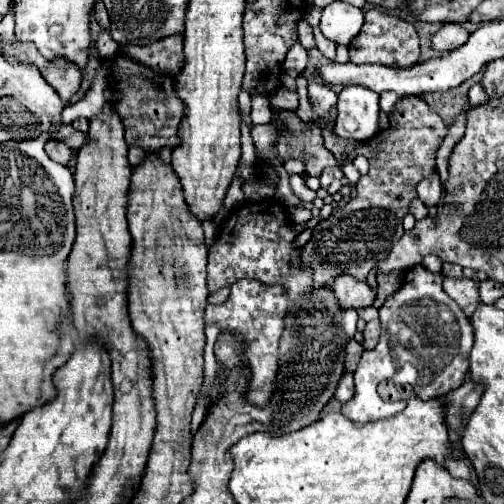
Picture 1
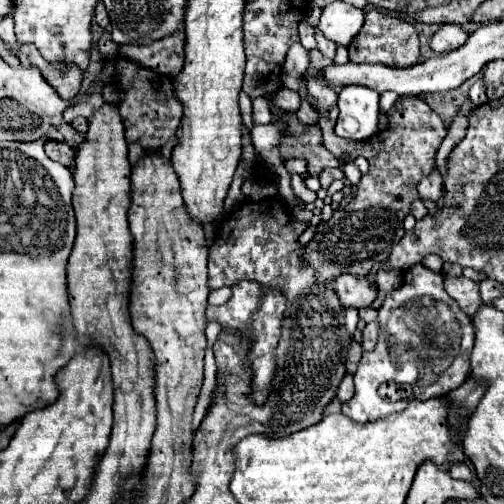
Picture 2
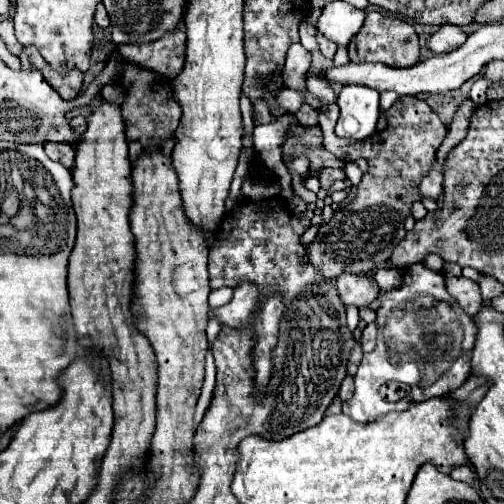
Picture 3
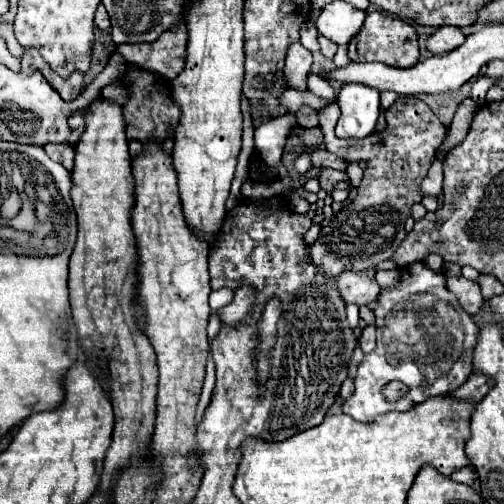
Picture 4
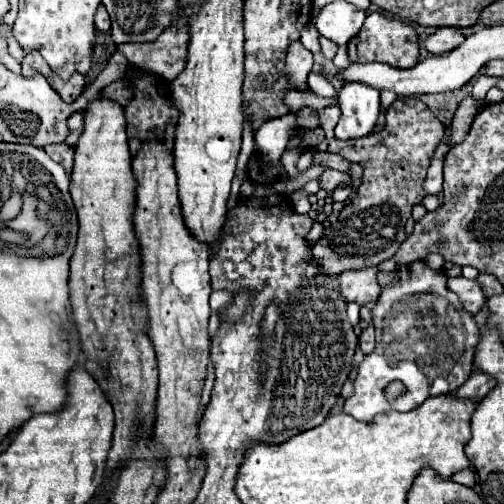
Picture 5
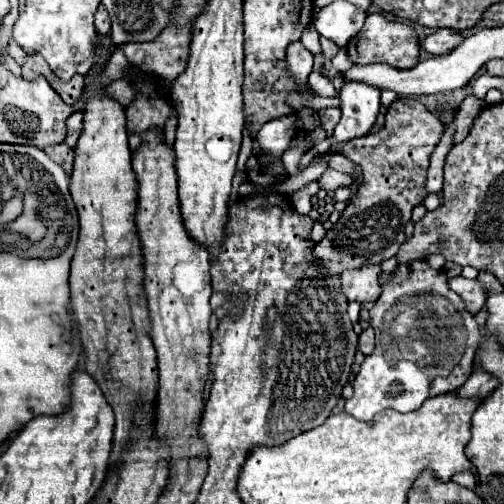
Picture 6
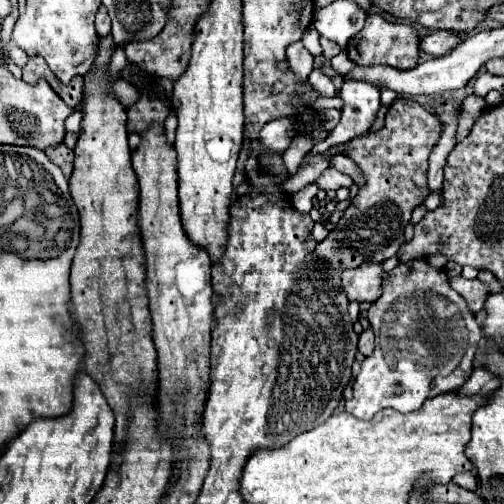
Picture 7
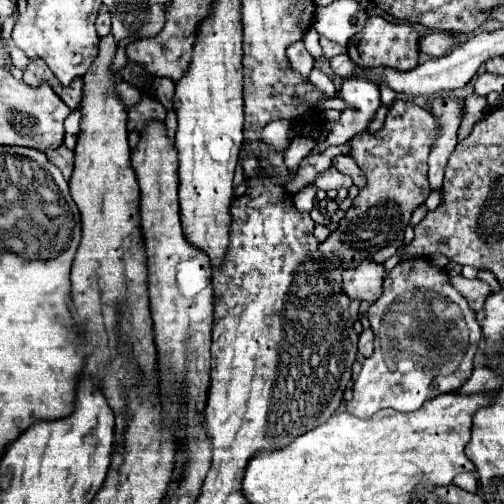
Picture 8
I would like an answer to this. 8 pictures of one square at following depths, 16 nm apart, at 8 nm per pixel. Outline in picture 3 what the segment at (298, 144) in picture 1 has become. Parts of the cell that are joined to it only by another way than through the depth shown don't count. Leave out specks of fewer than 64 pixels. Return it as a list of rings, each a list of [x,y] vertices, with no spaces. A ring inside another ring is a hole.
[[[298,122],[292,124],[284,148],[284,156],[308,156],[310,158],[310,170],[322,170],[326,166],[344,170],[346,162],[342,158],[336,158],[332,152],[322,148],[322,132],[318,126],[304,128]]]

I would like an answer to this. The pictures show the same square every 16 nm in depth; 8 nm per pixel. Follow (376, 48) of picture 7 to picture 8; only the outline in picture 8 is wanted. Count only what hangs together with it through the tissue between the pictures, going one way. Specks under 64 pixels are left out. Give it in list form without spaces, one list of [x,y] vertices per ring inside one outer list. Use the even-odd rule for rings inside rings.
[[[370,16],[366,28],[348,42],[348,56],[362,68],[388,66],[400,72],[408,72],[418,66],[418,40],[420,36],[414,26],[388,22],[382,16]]]

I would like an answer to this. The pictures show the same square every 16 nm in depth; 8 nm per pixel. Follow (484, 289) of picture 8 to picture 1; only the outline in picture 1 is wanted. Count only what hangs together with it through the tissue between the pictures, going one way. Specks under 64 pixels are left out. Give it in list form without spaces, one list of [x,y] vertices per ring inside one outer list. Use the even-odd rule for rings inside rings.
[[[444,278],[444,290],[458,302],[458,306],[468,316],[472,316],[476,306],[480,304],[478,284],[470,278]]]

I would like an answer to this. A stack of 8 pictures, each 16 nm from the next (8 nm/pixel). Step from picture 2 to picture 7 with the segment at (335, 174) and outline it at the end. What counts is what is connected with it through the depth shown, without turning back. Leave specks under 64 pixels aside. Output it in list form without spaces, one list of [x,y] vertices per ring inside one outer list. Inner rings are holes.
[[[328,168],[328,170],[324,170],[324,172],[316,178],[315,182],[319,189],[325,191],[337,190],[342,188],[342,186],[344,186],[344,188],[350,188],[350,186],[352,186],[352,178],[346,176],[346,174],[340,174],[336,168]]]

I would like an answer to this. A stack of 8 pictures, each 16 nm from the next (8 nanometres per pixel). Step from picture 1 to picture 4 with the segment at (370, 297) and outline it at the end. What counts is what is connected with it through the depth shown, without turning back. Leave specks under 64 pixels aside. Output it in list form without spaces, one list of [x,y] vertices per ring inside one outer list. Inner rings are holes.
[[[376,270],[364,272],[342,272],[338,276],[338,290],[346,304],[366,306],[380,296],[380,286],[376,282]]]

